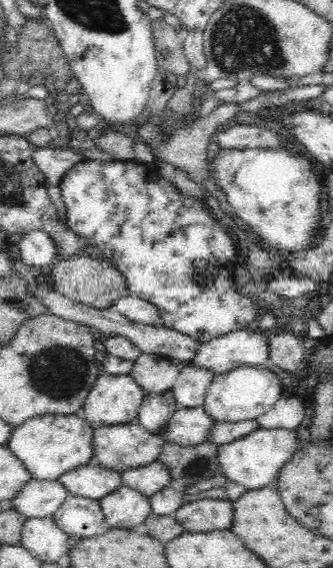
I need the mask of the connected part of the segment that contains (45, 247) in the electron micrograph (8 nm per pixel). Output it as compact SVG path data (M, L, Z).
M35 230L16 238L21 251L22 263L42 268L52 267L57 261L57 244L53 237L41 230Z

